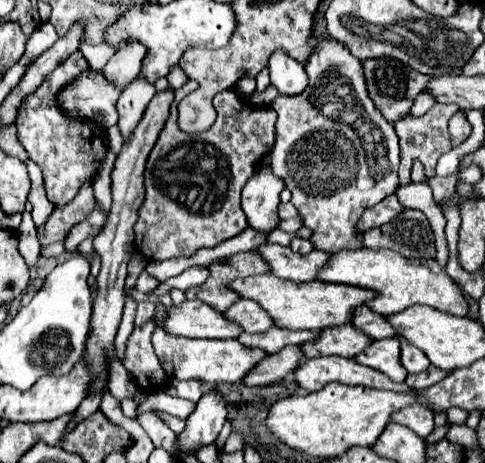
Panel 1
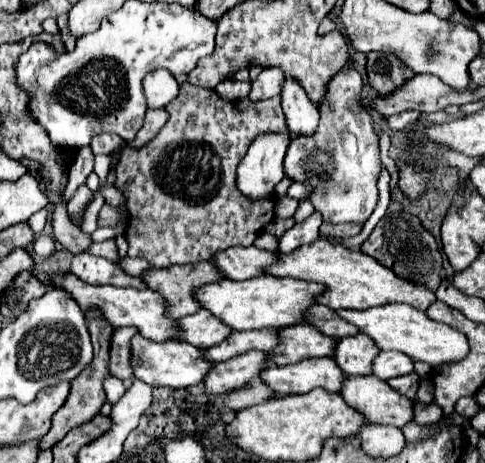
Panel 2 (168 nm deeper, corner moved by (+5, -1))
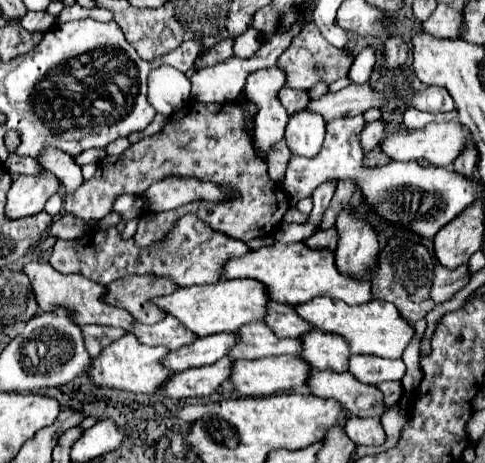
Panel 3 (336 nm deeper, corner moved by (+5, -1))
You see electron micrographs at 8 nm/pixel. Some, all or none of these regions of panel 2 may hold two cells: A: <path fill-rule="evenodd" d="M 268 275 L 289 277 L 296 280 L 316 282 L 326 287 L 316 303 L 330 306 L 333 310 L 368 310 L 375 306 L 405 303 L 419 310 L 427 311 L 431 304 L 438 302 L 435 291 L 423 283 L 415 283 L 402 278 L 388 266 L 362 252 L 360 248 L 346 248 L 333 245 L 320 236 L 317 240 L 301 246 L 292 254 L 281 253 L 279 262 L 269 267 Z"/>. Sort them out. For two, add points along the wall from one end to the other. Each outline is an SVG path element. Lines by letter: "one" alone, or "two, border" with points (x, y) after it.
A: one

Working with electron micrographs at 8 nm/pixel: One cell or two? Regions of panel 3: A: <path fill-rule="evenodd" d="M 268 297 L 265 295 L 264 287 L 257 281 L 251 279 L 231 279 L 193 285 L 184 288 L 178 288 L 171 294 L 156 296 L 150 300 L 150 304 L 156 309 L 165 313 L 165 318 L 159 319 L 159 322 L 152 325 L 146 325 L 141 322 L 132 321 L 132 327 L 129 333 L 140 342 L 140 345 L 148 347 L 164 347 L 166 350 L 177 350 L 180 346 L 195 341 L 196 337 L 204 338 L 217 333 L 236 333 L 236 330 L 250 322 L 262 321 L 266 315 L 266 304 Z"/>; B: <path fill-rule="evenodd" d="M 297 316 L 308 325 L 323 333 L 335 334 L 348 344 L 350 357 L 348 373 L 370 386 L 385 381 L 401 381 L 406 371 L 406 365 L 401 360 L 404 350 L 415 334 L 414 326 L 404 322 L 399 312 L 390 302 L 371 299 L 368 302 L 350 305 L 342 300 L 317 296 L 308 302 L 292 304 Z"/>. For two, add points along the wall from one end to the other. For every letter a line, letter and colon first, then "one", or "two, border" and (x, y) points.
A: two, border (166, 315), (174, 317), (195, 337)
B: two, border (350, 355), (368, 353), (375, 356), (400, 359)

